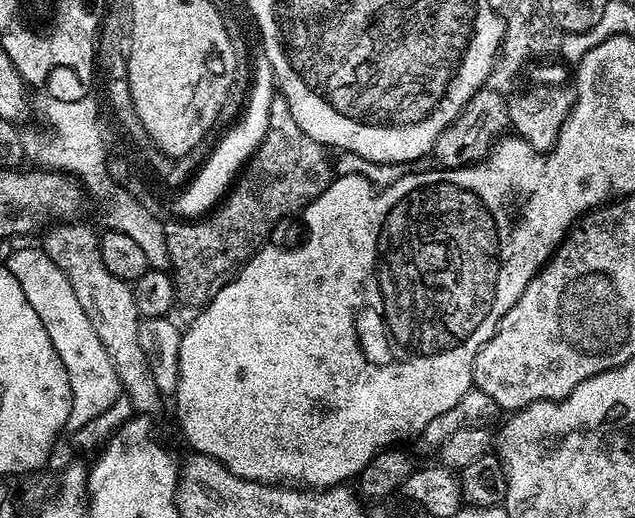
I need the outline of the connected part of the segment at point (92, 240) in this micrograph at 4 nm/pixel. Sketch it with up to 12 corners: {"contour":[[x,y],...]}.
{"contour":[[64,220],[44,238],[133,411],[162,401],[131,285],[100,234]]}

